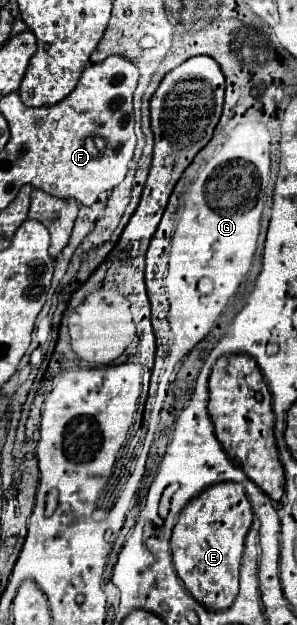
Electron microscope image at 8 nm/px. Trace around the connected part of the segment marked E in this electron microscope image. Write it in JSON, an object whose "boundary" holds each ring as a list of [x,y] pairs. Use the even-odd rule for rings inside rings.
{"boundary":[[[216,483],[196,495],[180,513],[172,533],[172,557],[178,577],[192,597],[208,609],[228,609],[238,595],[238,567],[244,537],[254,521],[246,491],[240,483]]]}

